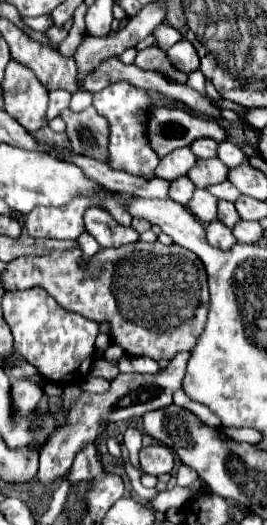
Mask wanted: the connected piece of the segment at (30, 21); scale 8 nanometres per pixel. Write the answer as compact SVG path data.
M36 16L36 18L22 18L22 22L28 26L28 28L32 28L32 30L36 30L36 32L44 32L46 28L50 28L52 26L52 18L50 16Z

